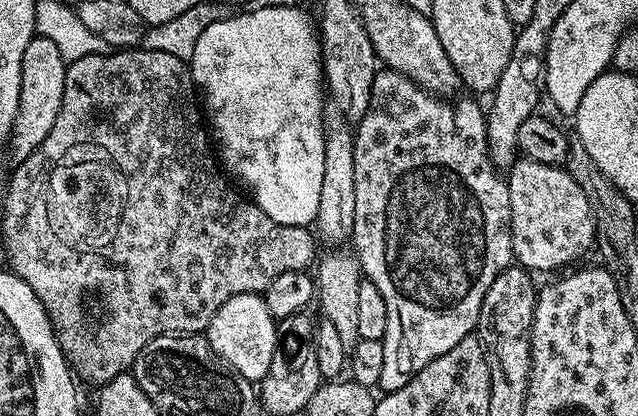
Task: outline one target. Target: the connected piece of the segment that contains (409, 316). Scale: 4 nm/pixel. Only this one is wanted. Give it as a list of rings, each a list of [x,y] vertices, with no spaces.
[[[377,70],[372,86],[372,106],[354,127],[354,225],[350,236],[354,254],[360,260],[360,270],[367,282],[378,285],[378,293],[386,297],[386,333],[383,337],[384,360],[382,361],[382,377],[379,390],[387,393],[402,389],[406,381],[410,381],[422,368],[430,365],[434,357],[442,357],[442,353],[450,353],[458,341],[477,330],[482,301],[486,297],[486,289],[494,285],[494,277],[502,273],[513,262],[512,253],[512,214],[510,213],[510,189],[508,180],[492,164],[488,155],[486,141],[486,111],[472,99],[445,101],[441,96],[430,95],[421,87],[417,87],[410,77],[397,71]]]

